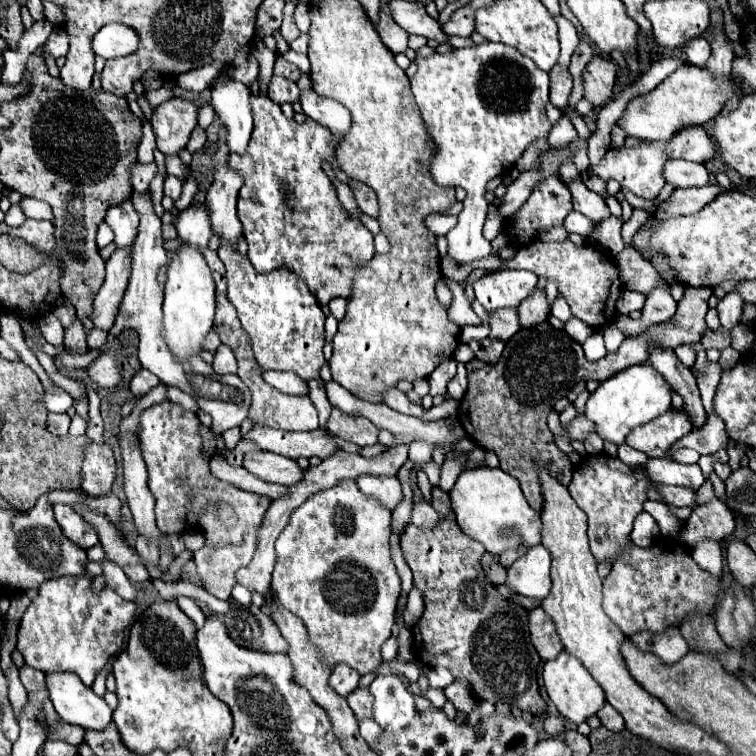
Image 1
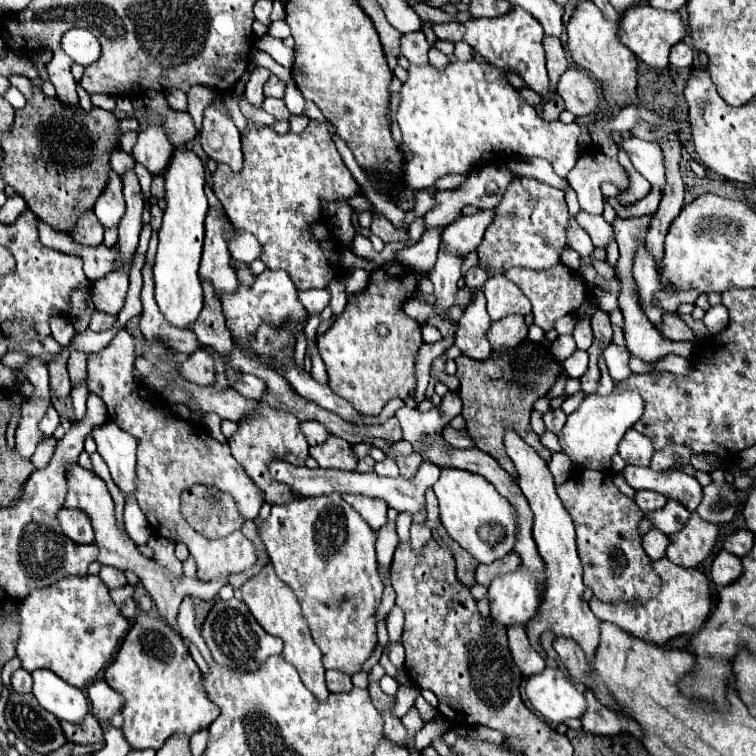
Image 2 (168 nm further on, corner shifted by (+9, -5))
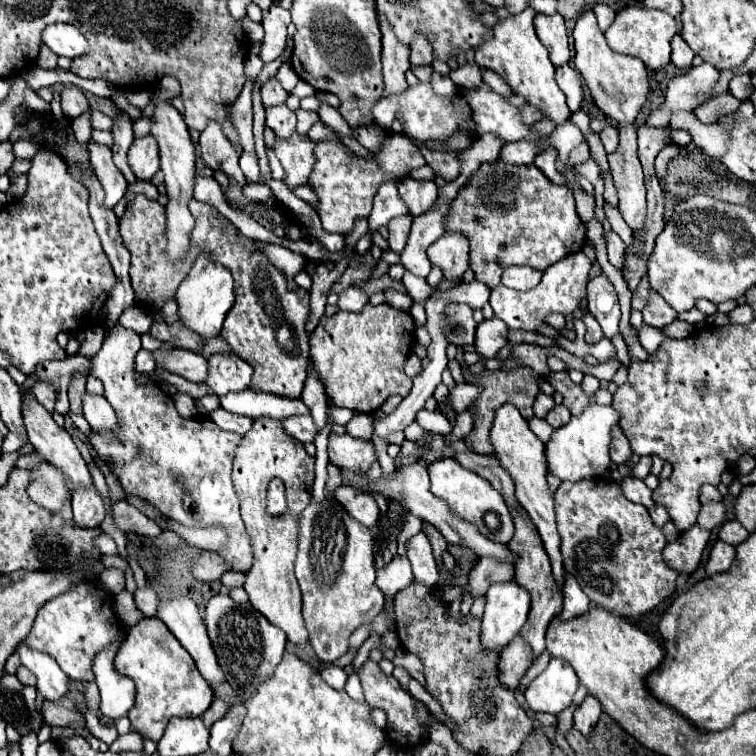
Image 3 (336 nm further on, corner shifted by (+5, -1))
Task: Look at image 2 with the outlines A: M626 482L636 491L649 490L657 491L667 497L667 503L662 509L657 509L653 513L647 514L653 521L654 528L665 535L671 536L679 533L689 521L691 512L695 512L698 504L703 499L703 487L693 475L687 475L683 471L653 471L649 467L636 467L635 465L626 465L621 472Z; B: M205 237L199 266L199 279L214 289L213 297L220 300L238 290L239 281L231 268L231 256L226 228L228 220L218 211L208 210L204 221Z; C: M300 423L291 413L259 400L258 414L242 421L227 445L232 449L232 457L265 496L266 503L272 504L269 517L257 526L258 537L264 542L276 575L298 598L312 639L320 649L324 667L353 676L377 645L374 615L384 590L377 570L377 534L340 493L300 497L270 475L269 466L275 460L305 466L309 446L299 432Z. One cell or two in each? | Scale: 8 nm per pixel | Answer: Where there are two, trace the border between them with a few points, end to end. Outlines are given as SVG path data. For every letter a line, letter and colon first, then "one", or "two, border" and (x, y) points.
A: two, border (667, 498), (677, 500), (690, 512)
B: one
C: two, border (299, 497), (281, 504), (272, 504)

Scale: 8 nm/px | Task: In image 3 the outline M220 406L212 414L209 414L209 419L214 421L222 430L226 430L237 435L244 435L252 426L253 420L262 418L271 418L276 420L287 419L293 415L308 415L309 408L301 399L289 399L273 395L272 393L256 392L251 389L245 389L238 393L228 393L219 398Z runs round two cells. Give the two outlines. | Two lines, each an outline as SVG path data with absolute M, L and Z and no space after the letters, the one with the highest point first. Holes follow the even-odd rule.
M250 388L223 395L219 398L219 402L225 411L251 420L260 417L282 420L293 415L310 414L308 406L301 399L251 391Z
M218 407L212 414L209 414L209 419L214 421L222 430L226 430L237 435L244 435L252 426L253 420L244 416L234 415L225 411L223 407Z

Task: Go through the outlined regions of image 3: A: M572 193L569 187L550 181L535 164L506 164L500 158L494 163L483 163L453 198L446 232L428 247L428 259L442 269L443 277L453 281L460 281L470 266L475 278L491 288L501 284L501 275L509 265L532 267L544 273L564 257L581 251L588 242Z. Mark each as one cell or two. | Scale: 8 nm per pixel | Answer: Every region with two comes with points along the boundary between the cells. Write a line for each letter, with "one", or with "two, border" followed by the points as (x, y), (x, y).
A: two, border (446, 232), (448, 230), (459, 231), (466, 237), (469, 245), (469, 265)

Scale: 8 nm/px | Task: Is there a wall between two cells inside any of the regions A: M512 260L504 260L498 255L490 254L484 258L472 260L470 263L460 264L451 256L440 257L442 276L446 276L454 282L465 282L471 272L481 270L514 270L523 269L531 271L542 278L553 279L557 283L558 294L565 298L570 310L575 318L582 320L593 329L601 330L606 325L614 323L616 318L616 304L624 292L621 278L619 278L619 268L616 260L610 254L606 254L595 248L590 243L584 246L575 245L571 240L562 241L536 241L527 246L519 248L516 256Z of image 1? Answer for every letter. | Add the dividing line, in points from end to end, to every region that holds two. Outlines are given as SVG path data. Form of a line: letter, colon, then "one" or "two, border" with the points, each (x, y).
A: one

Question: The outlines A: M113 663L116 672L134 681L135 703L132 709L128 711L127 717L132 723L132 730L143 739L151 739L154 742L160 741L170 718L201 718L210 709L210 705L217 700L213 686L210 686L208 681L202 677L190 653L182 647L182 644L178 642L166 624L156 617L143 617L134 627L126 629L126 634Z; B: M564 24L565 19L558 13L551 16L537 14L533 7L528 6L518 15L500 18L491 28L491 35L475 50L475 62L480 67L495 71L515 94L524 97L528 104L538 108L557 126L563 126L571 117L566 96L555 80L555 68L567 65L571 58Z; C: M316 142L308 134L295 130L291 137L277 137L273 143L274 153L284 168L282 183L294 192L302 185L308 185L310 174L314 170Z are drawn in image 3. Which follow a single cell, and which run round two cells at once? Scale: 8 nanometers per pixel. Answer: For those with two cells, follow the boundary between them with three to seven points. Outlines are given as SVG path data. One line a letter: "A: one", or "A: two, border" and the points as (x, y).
A: one
B: two, border (537, 14), (533, 19), (535, 33), (547, 50), (548, 58), (555, 67)
C: one

